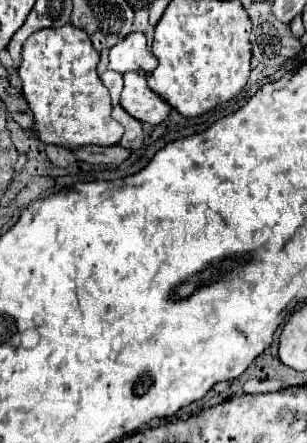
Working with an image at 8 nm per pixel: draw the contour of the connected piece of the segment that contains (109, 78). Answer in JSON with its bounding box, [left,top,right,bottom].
[97,53,123,105]

